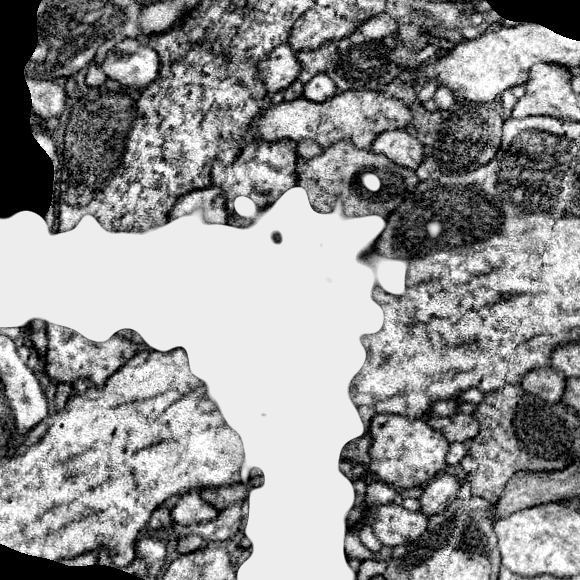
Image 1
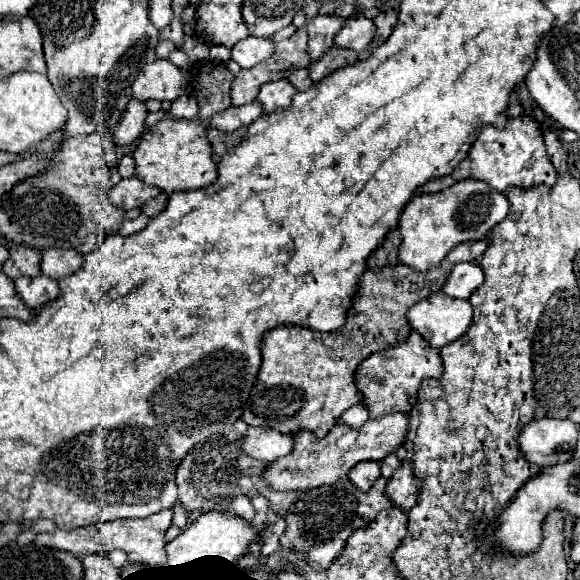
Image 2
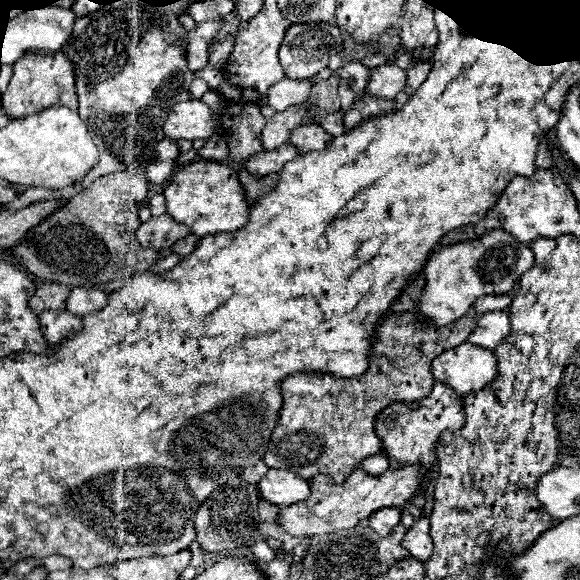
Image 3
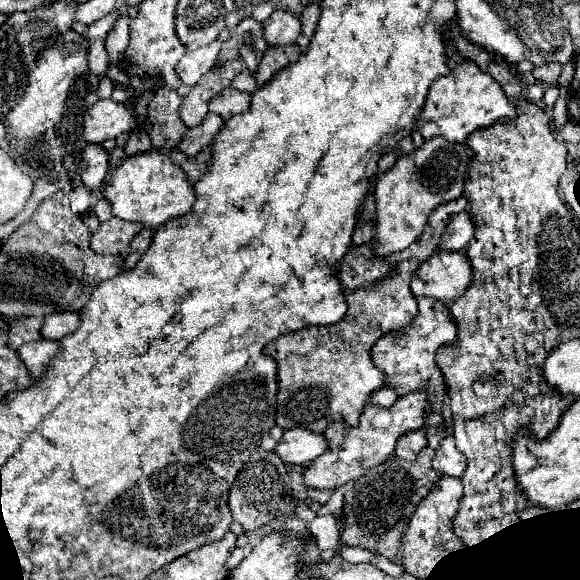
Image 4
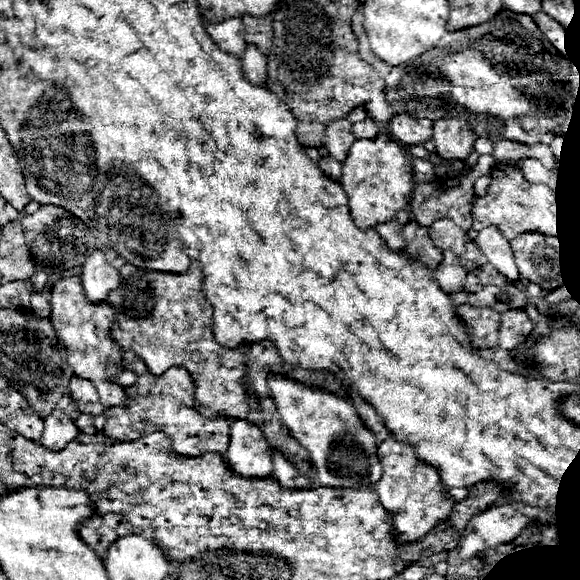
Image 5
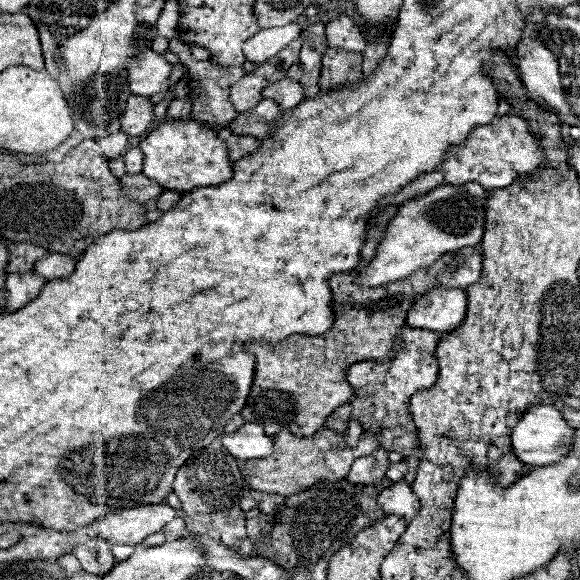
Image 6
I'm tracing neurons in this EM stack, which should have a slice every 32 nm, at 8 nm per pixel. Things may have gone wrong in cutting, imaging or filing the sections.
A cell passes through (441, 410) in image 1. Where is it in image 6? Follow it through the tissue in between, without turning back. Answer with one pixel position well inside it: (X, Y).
(168, 199)

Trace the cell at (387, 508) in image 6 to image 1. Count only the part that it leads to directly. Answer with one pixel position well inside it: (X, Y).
(278, 70)

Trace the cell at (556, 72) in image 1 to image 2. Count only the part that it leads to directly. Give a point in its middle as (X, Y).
(145, 541)

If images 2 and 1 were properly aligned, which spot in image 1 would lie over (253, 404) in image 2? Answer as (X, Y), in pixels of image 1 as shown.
(404, 190)

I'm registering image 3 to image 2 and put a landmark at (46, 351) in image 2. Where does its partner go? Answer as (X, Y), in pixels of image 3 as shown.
(69, 388)

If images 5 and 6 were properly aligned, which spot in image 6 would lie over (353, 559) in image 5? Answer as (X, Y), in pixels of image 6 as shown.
(558, 219)

